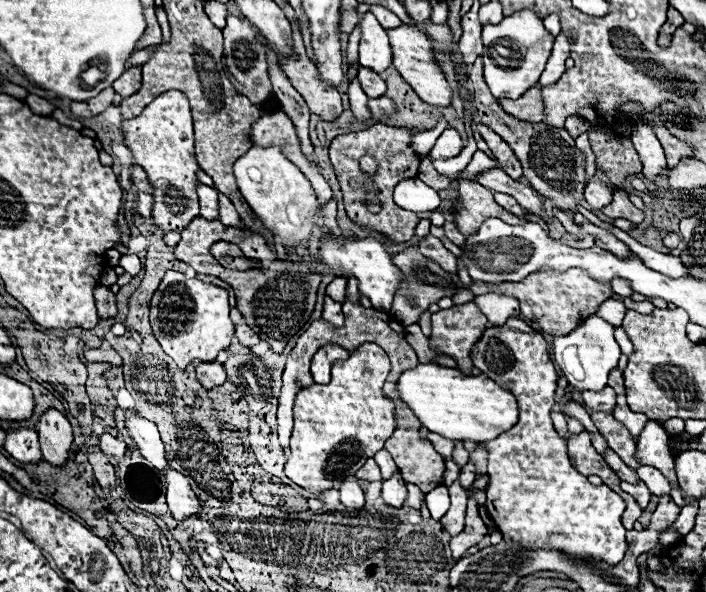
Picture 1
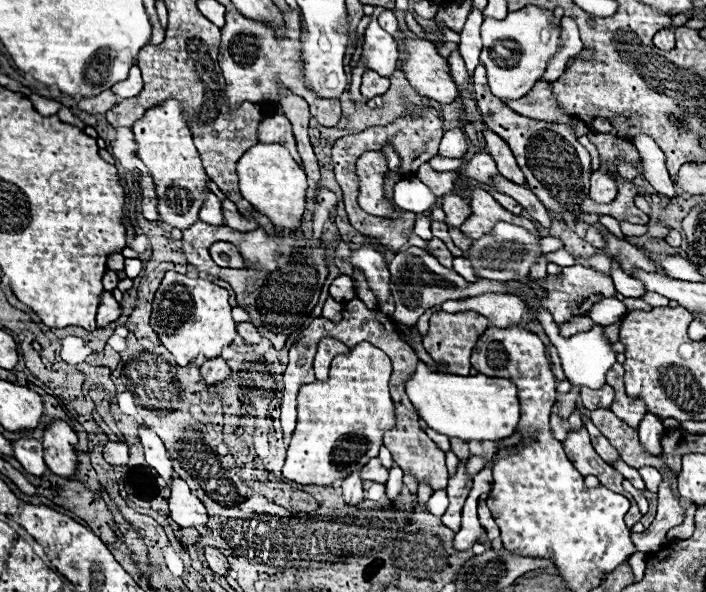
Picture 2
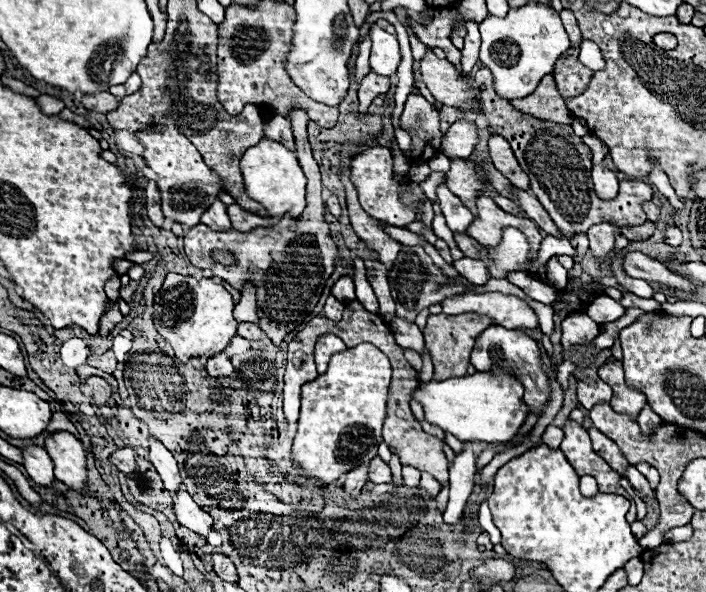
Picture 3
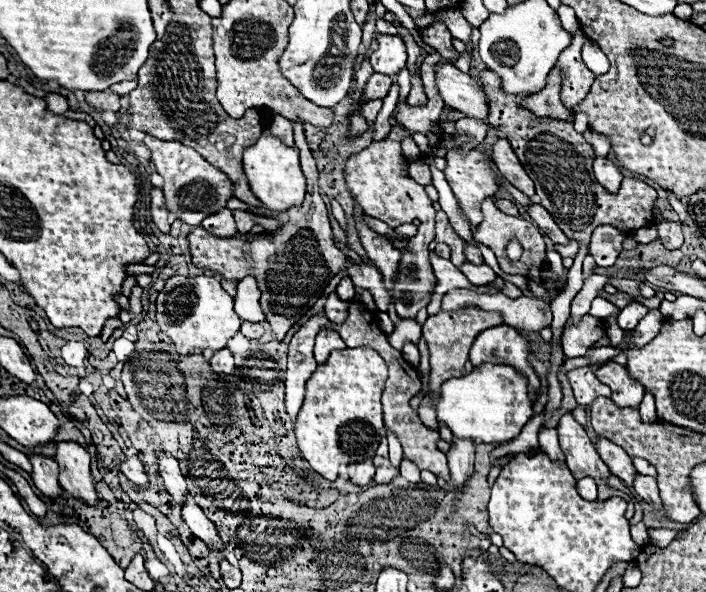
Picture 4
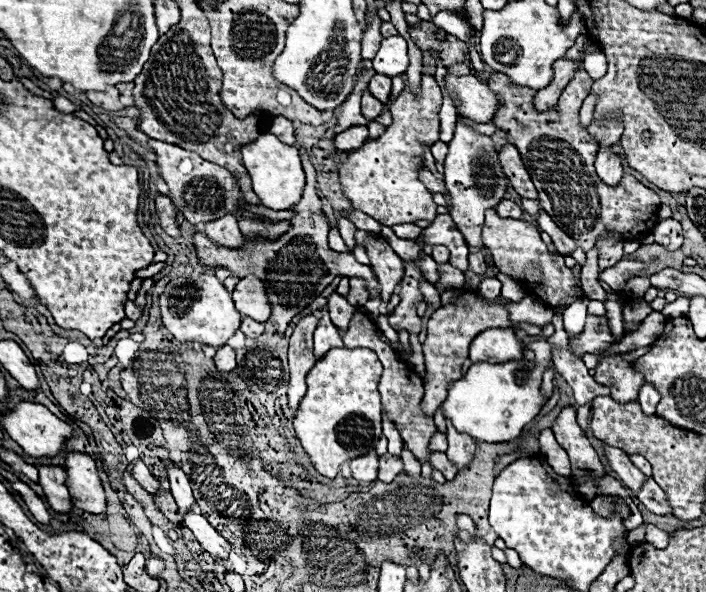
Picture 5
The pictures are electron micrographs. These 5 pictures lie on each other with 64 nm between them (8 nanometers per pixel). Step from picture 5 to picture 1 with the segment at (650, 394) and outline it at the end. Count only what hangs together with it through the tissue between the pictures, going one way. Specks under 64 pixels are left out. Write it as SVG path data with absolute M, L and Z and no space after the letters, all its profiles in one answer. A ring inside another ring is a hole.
M650 420L648 426L644 428L644 432L640 434L640 440L636 444L636 460L640 464L646 466L654 466L658 470L662 470L672 482L674 482L674 490L672 490L672 500L676 506L684 506L684 498L676 488L676 472L674 472L674 456L668 448L668 440L670 436L666 434L666 430L656 422Z

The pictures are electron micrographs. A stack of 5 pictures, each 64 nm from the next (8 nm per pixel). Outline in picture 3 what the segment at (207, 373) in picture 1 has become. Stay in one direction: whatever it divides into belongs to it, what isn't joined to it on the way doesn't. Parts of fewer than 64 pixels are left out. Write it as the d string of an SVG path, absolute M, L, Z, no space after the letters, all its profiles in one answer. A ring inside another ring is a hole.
M220 352L220 354L212 356L212 358L208 358L208 362L206 362L206 372L208 372L208 376L212 376L212 378L232 376L232 374L234 374L234 366L230 364L230 358L228 358L224 352Z

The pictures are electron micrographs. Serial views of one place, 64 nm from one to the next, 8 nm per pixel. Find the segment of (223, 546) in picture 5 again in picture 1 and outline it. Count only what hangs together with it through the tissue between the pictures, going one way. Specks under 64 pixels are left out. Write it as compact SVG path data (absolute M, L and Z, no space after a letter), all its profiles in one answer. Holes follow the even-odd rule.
M172 466L164 468L166 478L166 502L170 512L176 520L186 520L200 512L200 500L196 498L194 490L190 488L188 476L174 470Z

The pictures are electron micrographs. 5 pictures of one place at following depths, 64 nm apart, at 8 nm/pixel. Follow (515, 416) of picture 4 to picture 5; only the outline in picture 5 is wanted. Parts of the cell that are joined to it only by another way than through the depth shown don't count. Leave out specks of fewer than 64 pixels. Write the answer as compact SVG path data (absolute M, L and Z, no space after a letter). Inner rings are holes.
M546 340L530 342L526 350L534 352L534 360L524 358L522 362L472 364L460 380L448 386L448 396L442 402L444 418L450 420L458 432L468 434L480 442L498 444L520 438L522 430L536 418L536 414L544 406L540 382L542 372L550 366L552 360L552 346Z

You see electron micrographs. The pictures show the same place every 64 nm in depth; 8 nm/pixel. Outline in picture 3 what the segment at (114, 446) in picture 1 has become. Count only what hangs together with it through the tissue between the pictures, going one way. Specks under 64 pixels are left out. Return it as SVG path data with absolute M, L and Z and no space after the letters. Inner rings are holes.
M124 446L124 448L116 448L110 458L108 458L118 470L126 472L128 476L136 474L136 462L134 462L134 450L130 446Z

